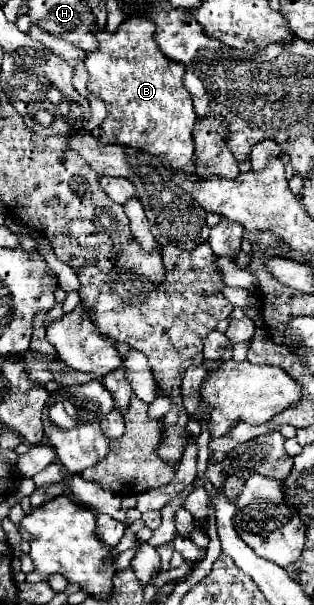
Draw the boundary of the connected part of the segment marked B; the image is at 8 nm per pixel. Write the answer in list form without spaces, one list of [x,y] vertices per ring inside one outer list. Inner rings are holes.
[[[130,16],[120,26],[118,32],[108,34],[104,30],[96,32],[100,48],[86,56],[86,70],[88,70],[88,90],[100,96],[106,104],[108,118],[102,122],[102,144],[122,144],[132,146],[152,156],[158,156],[160,162],[174,170],[184,170],[192,166],[194,156],[194,142],[192,142],[192,126],[196,122],[196,114],[192,108],[192,98],[182,84],[184,64],[170,60],[154,40],[156,26],[148,22],[146,16]]]

